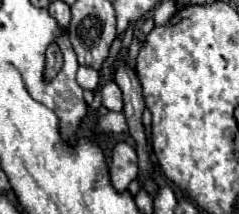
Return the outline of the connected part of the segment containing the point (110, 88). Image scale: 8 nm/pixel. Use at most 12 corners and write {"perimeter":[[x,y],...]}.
{"perimeter":[[113,80],[103,86],[103,106],[123,110],[123,94]]}

